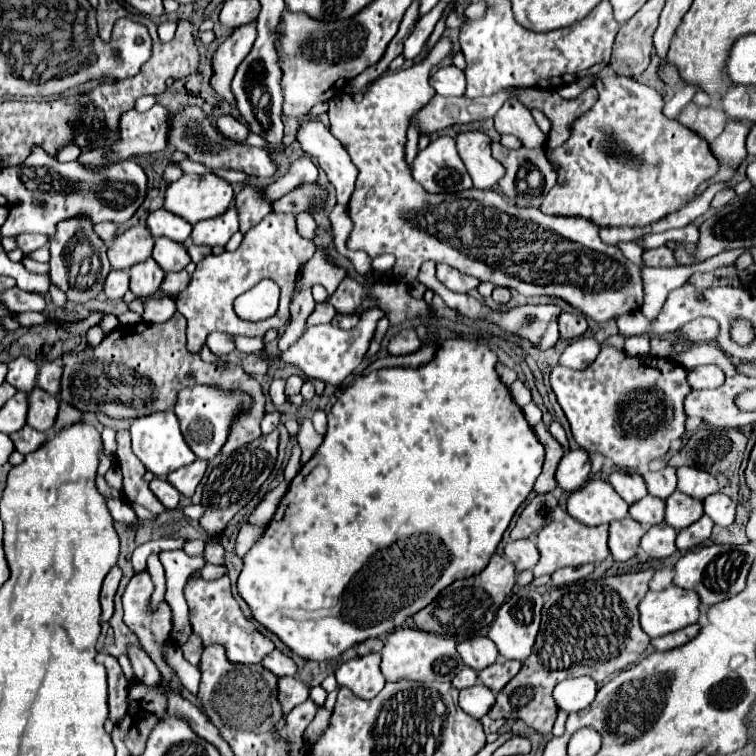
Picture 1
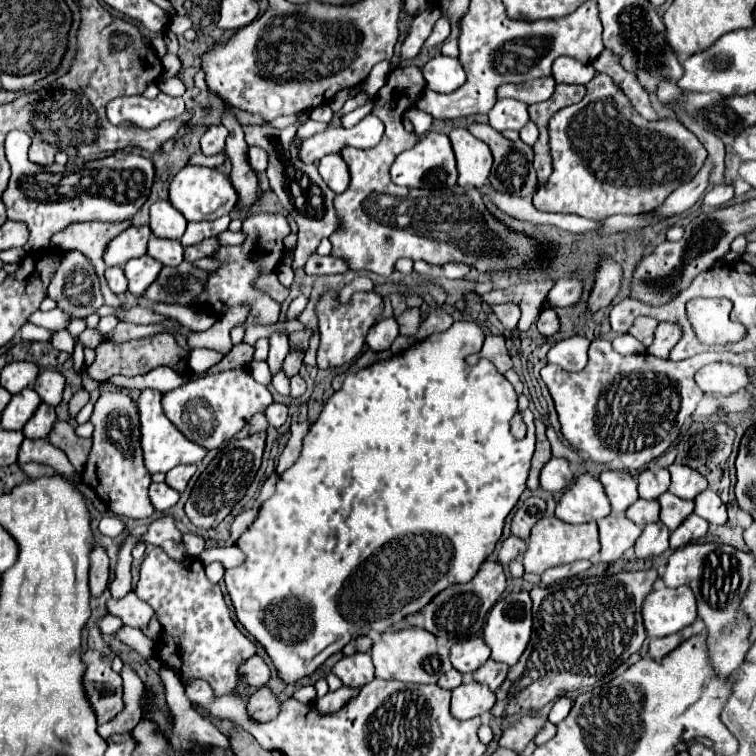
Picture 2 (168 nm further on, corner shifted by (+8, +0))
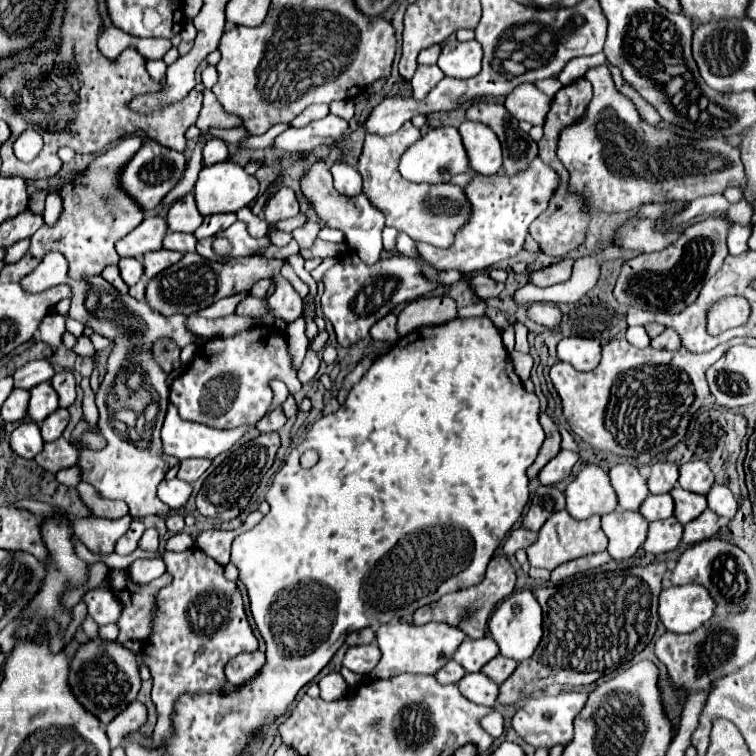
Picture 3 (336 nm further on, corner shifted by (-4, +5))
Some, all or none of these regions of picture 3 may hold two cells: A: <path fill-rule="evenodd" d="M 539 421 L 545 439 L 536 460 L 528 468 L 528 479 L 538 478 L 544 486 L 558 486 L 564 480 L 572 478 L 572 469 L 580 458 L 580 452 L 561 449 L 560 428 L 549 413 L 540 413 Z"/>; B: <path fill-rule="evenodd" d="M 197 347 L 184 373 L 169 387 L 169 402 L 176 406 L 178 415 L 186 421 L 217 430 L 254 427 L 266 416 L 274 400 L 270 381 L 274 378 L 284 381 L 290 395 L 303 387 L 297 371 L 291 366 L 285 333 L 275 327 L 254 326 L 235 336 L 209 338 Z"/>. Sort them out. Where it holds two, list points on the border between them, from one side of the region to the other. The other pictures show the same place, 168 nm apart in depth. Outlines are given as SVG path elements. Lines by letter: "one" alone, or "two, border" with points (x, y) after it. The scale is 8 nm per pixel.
A: two, border (561, 449), (539, 471), (538, 477)
B: one

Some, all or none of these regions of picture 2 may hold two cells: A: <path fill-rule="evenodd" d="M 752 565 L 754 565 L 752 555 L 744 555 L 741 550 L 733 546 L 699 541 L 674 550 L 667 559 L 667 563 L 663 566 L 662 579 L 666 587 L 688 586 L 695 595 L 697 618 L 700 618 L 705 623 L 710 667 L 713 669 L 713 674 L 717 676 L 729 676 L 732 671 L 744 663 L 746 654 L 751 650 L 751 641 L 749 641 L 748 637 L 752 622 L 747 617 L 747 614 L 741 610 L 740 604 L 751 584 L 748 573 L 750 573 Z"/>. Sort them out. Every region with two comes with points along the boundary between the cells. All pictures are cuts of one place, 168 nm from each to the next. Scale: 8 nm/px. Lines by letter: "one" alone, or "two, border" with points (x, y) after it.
A: one

